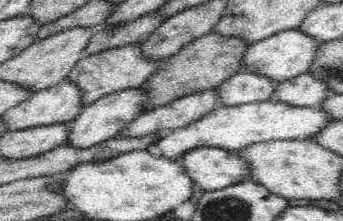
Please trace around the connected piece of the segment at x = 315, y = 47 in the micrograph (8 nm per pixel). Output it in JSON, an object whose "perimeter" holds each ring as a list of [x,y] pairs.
{"perimeter":[[[299,29],[276,33],[247,47],[240,71],[261,74],[277,83],[287,81],[309,72],[310,65],[313,65],[313,59],[317,57],[317,51],[319,51],[321,44],[319,40],[315,40],[315,38]]]}

